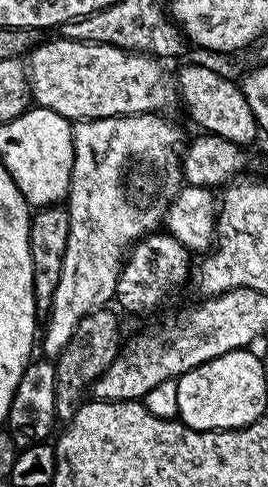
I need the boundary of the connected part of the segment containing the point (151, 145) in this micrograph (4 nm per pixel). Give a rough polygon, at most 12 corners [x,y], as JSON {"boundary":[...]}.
{"boundary":[[160,113],[72,123],[67,250],[39,338],[114,301],[183,185]]}

